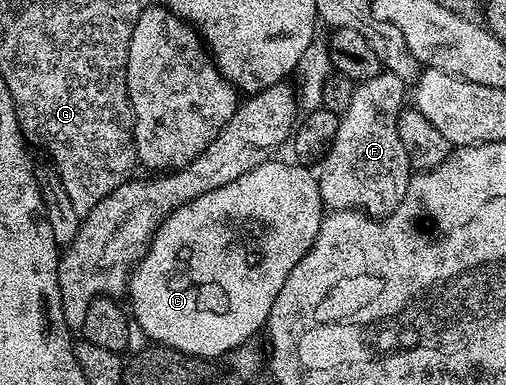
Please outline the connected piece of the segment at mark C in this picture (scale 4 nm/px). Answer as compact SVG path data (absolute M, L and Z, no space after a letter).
M271 159L264 164L258 165L252 171L240 175L240 179L232 179L232 183L224 183L224 187L216 187L196 199L174 209L166 218L164 218L154 237L150 240L150 245L142 258L134 266L133 273L130 274L130 283L128 286L128 298L130 297L129 312L133 319L143 328L146 337L159 345L167 345L178 351L184 351L189 357L195 359L215 359L214 357L225 358L234 352L241 345L247 344L254 332L261 330L266 324L268 315L272 311L272 303L276 295L280 295L280 287L284 287L284 279L288 279L288 271L304 259L306 252L312 247L316 235L322 226L324 216L324 206L318 178L313 172L309 173L307 167L302 163L296 165L285 165L282 161Z

